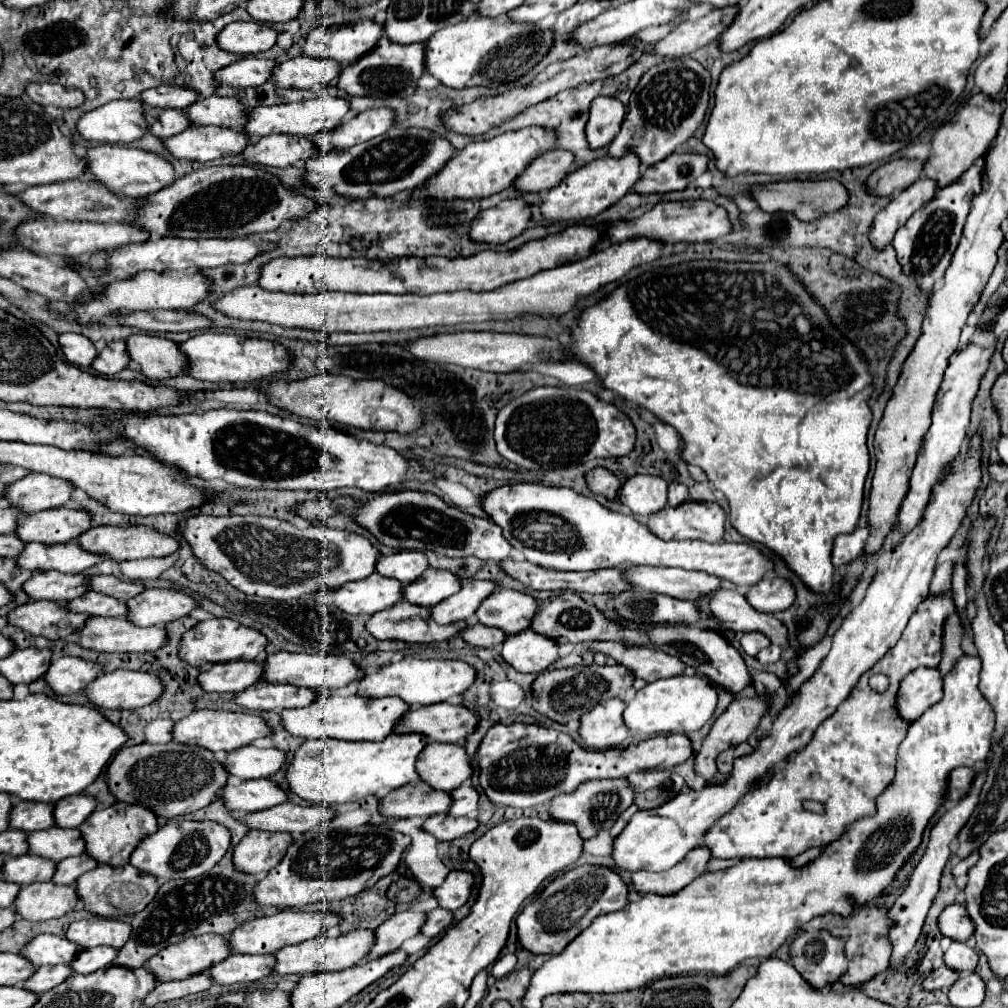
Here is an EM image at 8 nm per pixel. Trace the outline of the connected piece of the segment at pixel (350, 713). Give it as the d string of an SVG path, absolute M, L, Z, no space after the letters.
M329 695L327 699L319 699L303 709L285 709L281 713L283 725L291 735L303 739L345 739L345 741L383 741L393 735L393 727L405 717L409 705L403 699L383 697L383 699L367 699L361 695Z

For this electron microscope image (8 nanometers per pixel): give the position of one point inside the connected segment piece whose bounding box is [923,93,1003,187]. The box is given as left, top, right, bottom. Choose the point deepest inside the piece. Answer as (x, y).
(958, 144)

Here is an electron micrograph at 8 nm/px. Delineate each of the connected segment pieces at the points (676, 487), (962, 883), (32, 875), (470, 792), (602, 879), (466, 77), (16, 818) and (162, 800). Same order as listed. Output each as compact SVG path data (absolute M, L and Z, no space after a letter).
M669 483L667 497L669 497L669 505L677 507L677 505L681 505L689 499L689 493L687 493L687 487L681 485L681 483Z
M976 850L953 867L952 873L959 889L965 888L968 880L968 870L977 863L979 857L979 852Z
M19 855L19 857L9 857L7 863L3 865L3 879L27 885L35 881L51 881L55 875L57 863L51 859L43 859L39 855Z
M463 783L461 787L457 787L455 791L451 791L453 797L453 805L451 805L451 815L459 817L477 817L477 803L479 803L479 793L475 791L475 787L471 783Z
M577 865L549 881L547 887L519 913L519 943L531 953L557 955L581 935L595 917L623 909L627 905L627 893L625 881L613 869L603 865Z
M479 17L467 19L467 23L457 23L455 27L445 27L437 31L425 47L425 65L427 73L437 77L441 83L463 89L463 87L503 87L507 83L519 81L525 73L529 73L553 47L553 31L539 31L531 25L517 23L511 17Z
M13 799L11 827L27 833L55 827L53 809L55 809L53 803L27 803L23 799Z
M177 741L165 745L141 743L135 747L123 747L107 767L109 789L119 801L139 803L167 819L207 807L217 799L219 791L227 785L227 779L229 771L225 769L223 759L215 757L213 751Z

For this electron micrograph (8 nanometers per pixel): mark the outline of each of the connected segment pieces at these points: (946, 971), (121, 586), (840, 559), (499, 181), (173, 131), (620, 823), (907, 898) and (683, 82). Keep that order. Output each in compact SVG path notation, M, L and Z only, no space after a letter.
M941 965L939 969L935 969L925 981L923 981L923 989L949 989L957 979L961 977L959 971L947 967L947 965Z
M97 575L91 577L91 591L99 591L105 595L111 595L119 601L129 601L131 597L139 595L141 591L145 591L145 587L141 583L129 583L129 581L121 581L115 575Z
M855 529L853 533L839 535L839 539L835 539L835 543L833 543L833 555L831 555L833 565L841 567L841 565L857 559L863 553L867 535L869 535L867 529Z
M525 127L519 131L503 133L487 141L475 141L469 143L465 149L457 151L457 155L439 171L435 179L429 179L427 183L421 185L421 191L417 189L415 195L435 195L437 199L481 199L489 197L493 193L499 193L511 183L543 153L555 149L557 137L553 129L547 127Z
M147 109L147 121L151 123L151 133L161 139L179 135L193 125L179 109Z
M631 805L631 807L629 807L629 809L627 809L627 811L625 811L625 813L623 813L623 815L621 815L621 817L617 819L617 821L615 821L615 825L613 825L611 829L609 829L609 833L611 833L611 837L617 837L617 835L619 835L619 833L621 833L623 829L625 829L625 825L629 823L629 819L631 819L631 815L633 815L633 813L637 813L637 811L639 811L639 807L635 807L635 805Z
M985 767L981 769L981 773L975 777L975 783L973 783L973 789L971 793L961 799L953 809L949 809L939 821L937 825L931 829L931 835L929 835L929 845L927 845L927 851L925 855L921 857L919 865L915 867L911 879L909 879L909 885L907 889L897 897L895 905L889 909L889 919L895 921L895 925L889 929L889 941L893 945L893 955L891 955L891 969L893 971L899 971L905 963L905 957L909 955L909 951L915 947L919 935L921 935L921 929L923 929L923 921L925 921L925 915L933 903L933 897L937 895L939 891L939 877L941 877L941 871L951 855L951 841L957 837L957 833L961 831L961 827L967 823L969 815L973 813L977 801L979 801L979 791L981 791L981 785L983 785L983 771Z
M673 57L653 65L631 95L629 113L625 115L619 135L609 145L609 155L621 157L625 153L635 153L645 165L665 159L697 131L705 119L709 95L711 73L699 61L691 57Z

